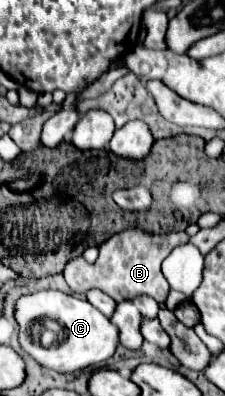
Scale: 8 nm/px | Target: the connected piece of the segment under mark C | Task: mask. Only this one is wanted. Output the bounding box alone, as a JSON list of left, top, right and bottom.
[16,290,118,372]

